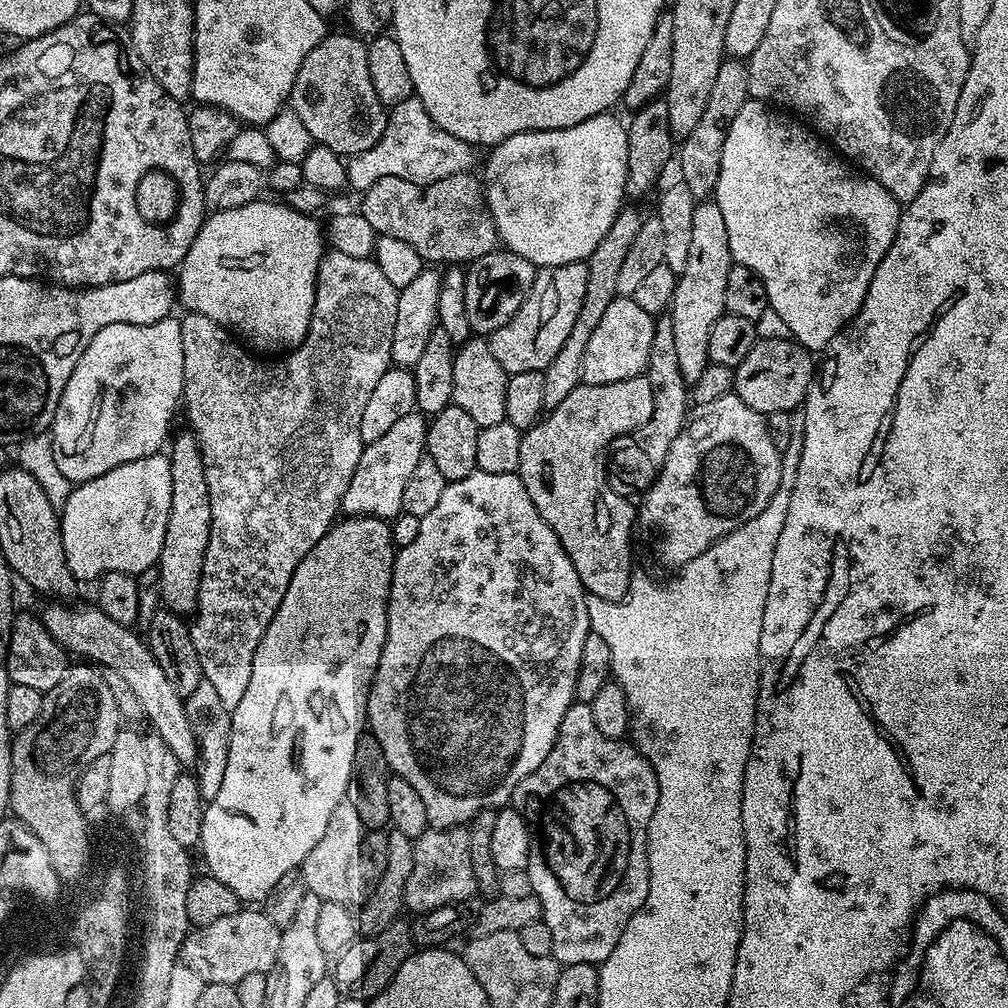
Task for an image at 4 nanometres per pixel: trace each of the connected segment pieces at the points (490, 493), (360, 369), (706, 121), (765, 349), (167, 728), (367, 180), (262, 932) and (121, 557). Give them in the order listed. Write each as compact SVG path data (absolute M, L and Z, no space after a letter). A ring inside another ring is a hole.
M477 470L466 478L445 483L442 499L434 510L420 517L418 538L414 538L410 546L397 551L392 561L392 581L388 591L386 642L382 646L372 688L368 691L366 724L371 735L378 738L389 769L395 775L406 778L406 782L410 782L422 798L432 828L464 826L482 810L505 807L511 801L518 782L542 766L546 754L550 754L554 746L558 726L562 726L566 710L576 700L582 645L592 631L588 597L582 578L578 578L578 570L574 570L574 562L570 562L566 550L562 550L562 542L558 542L558 534L554 534L554 530L546 526L542 514L534 510L534 502L530 502L530 494L526 494L526 486L522 486L515 472L486 474Z
M332 250L325 255L320 262L320 269L316 275L316 305L312 311L312 321L310 322L310 330L306 334L306 338L298 347L293 348L291 352L281 355L279 358L261 358L259 355L253 354L229 329L224 328L218 322L214 322L210 318L206 318L197 312L188 312L183 319L180 320L180 333L182 334L182 362L184 363L184 395L182 397L183 411L188 411L187 427L196 436L196 441L200 447L202 454L202 466L206 470L206 486L210 486L210 542L206 546L206 558L202 562L202 578L198 586L198 602L194 619L191 621L190 627L192 630L192 641L194 642L194 650L198 650L198 662L200 663L200 674L202 679L210 682L210 686L214 686L214 691L218 694L218 699L222 702L222 706L226 706L229 710L238 706L238 702L242 702L242 694L246 694L246 685L250 683L250 670L254 670L254 654L258 650L258 642L262 642L262 634L266 634L266 626L270 626L270 622L274 618L274 614L278 610L278 606L282 606L282 598L286 598L286 586L290 586L290 578L294 578L294 570L298 570L298 562L302 562L302 558L306 558L306 554L310 554L310 550L314 550L314 546L318 546L318 542L322 542L333 524L337 523L338 517L341 515L340 499L346 494L346 490L350 486L350 478L354 478L354 470L358 466L358 458L362 458L362 450L365 442L362 438L362 414L366 411L366 402L370 399L370 394L374 391L374 386L378 386L378 382L382 378L382 374L386 374L386 370L393 367L392 362L392 347L394 346L394 318L398 318L398 298L400 293L394 286L390 286L390 282L382 274L382 270L378 270L375 259L368 258L352 258L347 254L342 254Z
M725 58L718 66L718 78L714 78L705 113L690 134L681 141L682 148L680 150L679 147L678 150L681 181L689 187L690 194L696 201L707 200L715 193L726 134L735 115L749 99L747 63L740 58Z
M789 338L757 339L754 350L742 358L736 370L734 394L762 413L795 412L807 400L814 384L814 356L807 348ZM813 360L813 364L812 364Z
M48 602L44 612L39 613L40 621L44 623L46 630L50 630L53 638L73 657L85 656L88 659L85 661L110 667L119 677L123 677L138 698L143 719L152 727L149 729L158 738L162 738L162 742L166 742L166 747L172 751L174 758L178 758L181 766L195 765L198 746L190 730L190 718L186 718L184 697L178 694L178 690L174 690L174 686L170 686L170 678L162 674L162 666L158 666L141 633L127 624L114 622L114 618L101 612L99 607L76 608L73 612L68 607L64 602Z
M412 95L406 98L406 102L391 105L386 130L379 142L361 156L353 156L347 161L348 184L363 194L378 182L378 178L406 178L406 182L415 184L438 182L442 178L450 178L450 174L472 172L476 152L473 145L464 144L454 138L454 134L446 134L446 130L426 114L426 106L422 106L420 99Z
M241 910L230 918L218 918L210 926L189 931L184 945L180 948L179 959L190 970L195 970L205 984L236 985L246 974L267 973L278 958L281 929L266 918L263 910L247 912Z
M157 454L147 456L146 458L138 458L134 462L126 462L122 466L118 466L114 470L110 470L102 478L94 478L85 484L77 484L73 487L70 498L66 502L66 506L60 512L60 529L62 530L62 546L66 550L66 566L70 566L70 570L74 574L74 578L78 582L84 580L99 581L101 576L105 576L107 572L127 572L129 574L137 574L147 568L157 567L160 555L162 554L162 542L166 538L166 522L170 518L170 462L167 455Z

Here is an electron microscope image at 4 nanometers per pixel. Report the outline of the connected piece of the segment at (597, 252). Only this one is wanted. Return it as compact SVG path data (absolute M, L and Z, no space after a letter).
M636 206L621 207L620 212L614 218L610 230L606 230L606 235L602 237L602 242L594 246L594 250L588 255L586 261L588 273L586 274L586 298L582 298L582 310L578 310L578 319L574 321L574 327L570 329L570 335L562 345L562 350L543 370L544 374L544 403L545 413L554 410L570 394L570 390L577 388L582 383L582 358L586 355L586 342L590 342L590 334L598 327L598 321L602 319L602 313L606 311L606 306L614 302L616 291L618 290L618 274L630 251L630 242L634 242L634 237L638 230L642 230L642 222L646 219L645 213L640 213Z

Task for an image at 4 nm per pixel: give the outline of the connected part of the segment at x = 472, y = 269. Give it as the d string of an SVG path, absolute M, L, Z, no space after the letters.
M507 250L491 252L467 265L466 318L470 318L473 333L491 334L506 326L518 314L522 302L526 302L537 271L537 265Z

